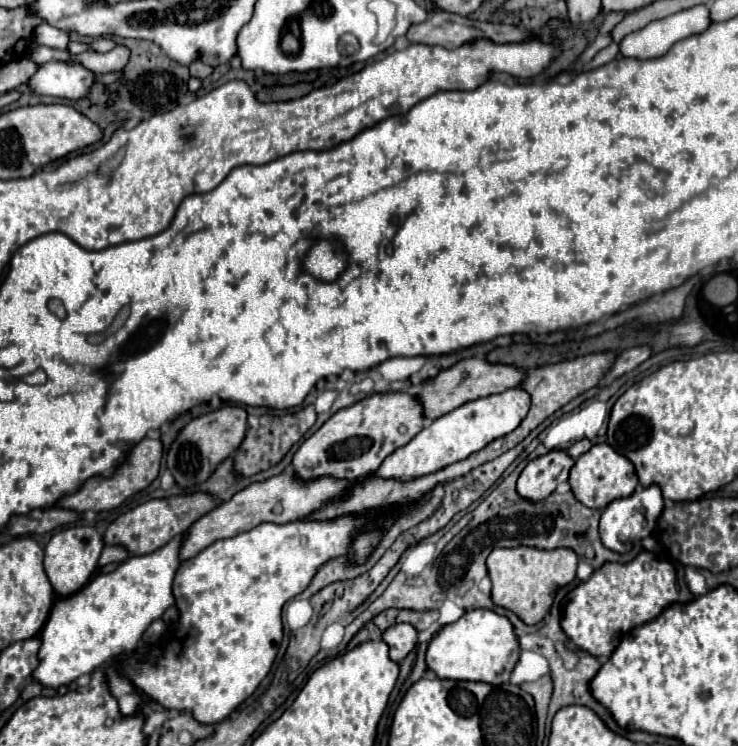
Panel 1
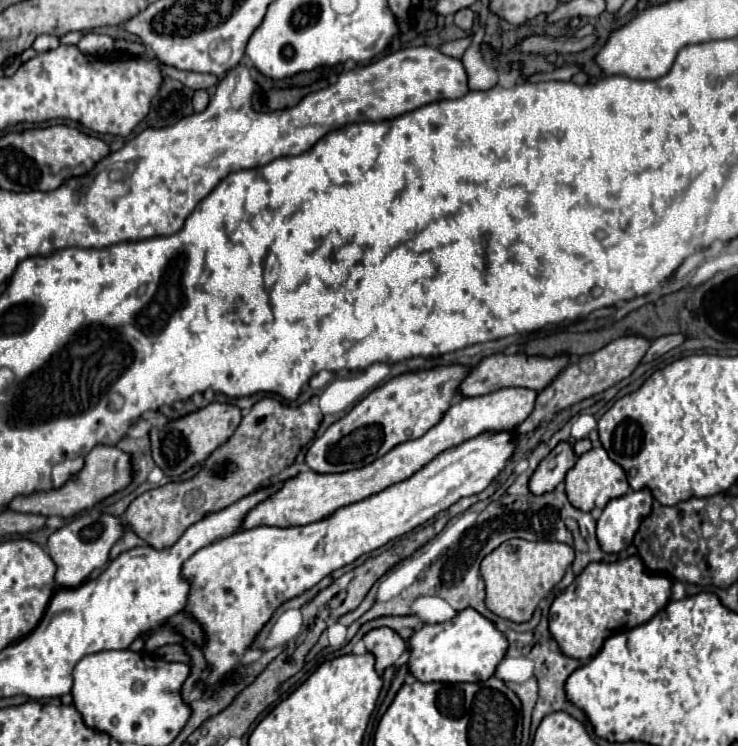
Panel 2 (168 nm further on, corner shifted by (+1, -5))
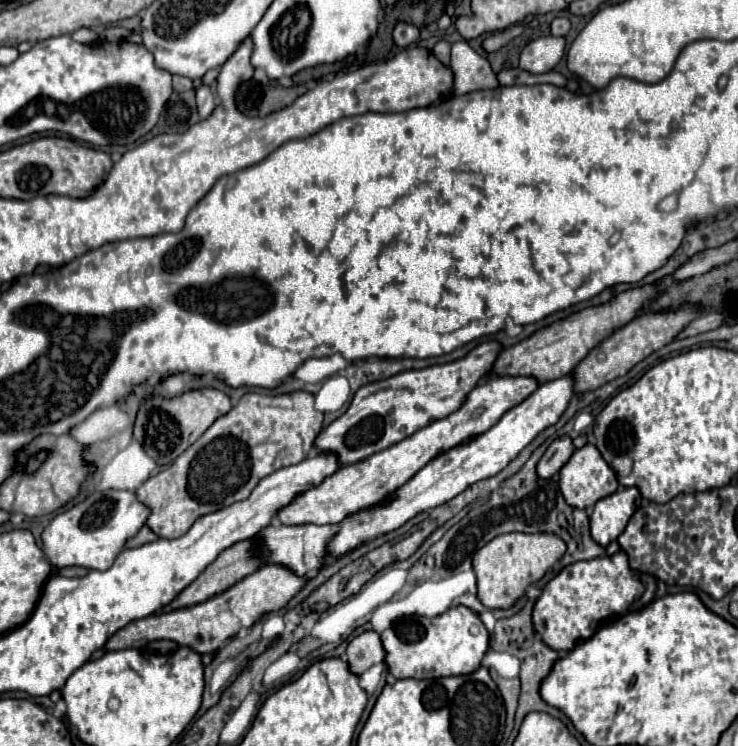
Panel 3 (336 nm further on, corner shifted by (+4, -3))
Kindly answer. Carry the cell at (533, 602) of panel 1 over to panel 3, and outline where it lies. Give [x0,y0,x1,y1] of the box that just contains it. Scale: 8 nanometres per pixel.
[473,534,565,610]

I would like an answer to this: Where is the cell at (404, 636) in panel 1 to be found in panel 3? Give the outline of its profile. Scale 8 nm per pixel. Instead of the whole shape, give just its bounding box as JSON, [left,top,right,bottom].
[347,630,387,674]

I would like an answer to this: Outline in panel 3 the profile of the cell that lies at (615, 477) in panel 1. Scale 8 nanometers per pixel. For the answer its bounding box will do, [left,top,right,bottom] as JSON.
[559,444,619,508]

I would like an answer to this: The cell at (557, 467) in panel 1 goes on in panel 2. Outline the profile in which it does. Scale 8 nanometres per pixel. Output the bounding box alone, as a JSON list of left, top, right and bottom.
[530,442,576,494]

